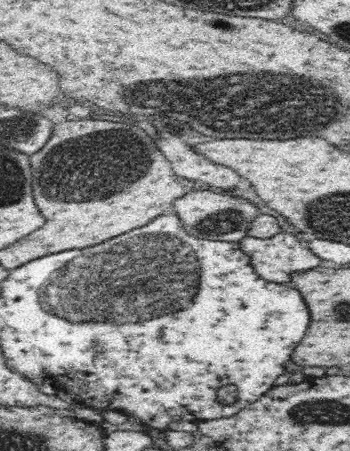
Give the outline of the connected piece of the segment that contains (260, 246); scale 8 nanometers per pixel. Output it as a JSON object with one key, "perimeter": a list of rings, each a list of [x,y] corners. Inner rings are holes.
{"perimeter":[[[280,231],[277,235],[267,239],[245,236],[237,241],[237,246],[239,246],[241,254],[245,254],[245,258],[249,260],[249,266],[253,268],[253,272],[265,282],[288,285],[289,274],[309,271],[309,269],[319,266],[320,263],[320,259],[309,251],[309,248],[301,244],[296,236],[287,232]]]}

